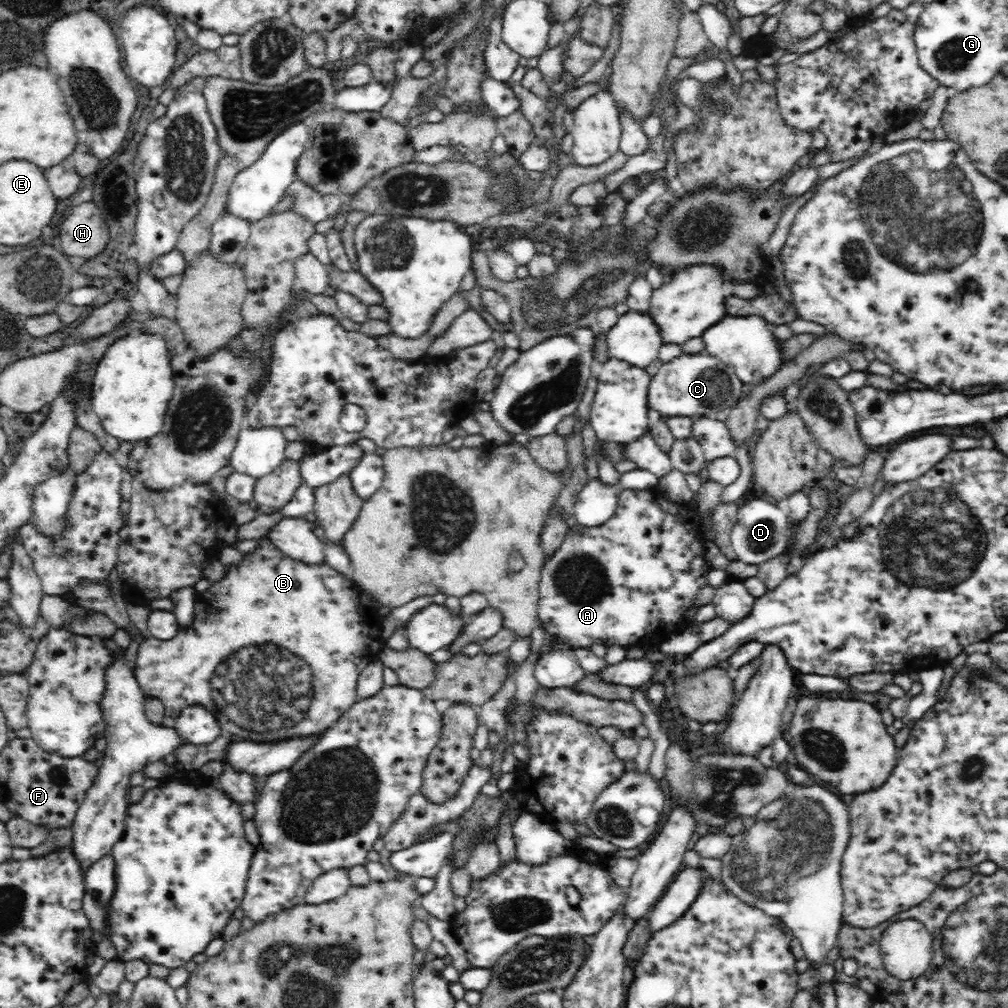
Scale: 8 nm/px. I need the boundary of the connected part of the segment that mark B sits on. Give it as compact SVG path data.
M264 536L256 539L256 548L242 556L238 564L230 564L220 580L211 582L210 588L205 592L195 595L194 620L190 626L179 626L176 634L168 640L160 640L150 634L145 635L139 643L136 656L135 675L140 683L141 689L147 698L156 698L164 705L166 716L177 719L186 708L200 707L217 716L218 723L225 734L236 739L250 740L254 742L273 742L283 739L306 736L315 736L328 728L333 722L340 718L352 704L358 701L357 680L365 666L378 660L382 647L385 646L382 637L382 628L386 622L385 617L378 615L367 596L360 588L355 586L351 579L344 576L342 572L334 570L326 562L324 564L307 564L295 560L282 552L276 545Z

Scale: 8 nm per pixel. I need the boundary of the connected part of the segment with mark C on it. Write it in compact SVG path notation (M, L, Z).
M683 353L673 358L651 376L645 396L645 407L662 417L690 417L699 415L714 418L720 411L729 411L743 398L743 382L720 360L705 353Z

